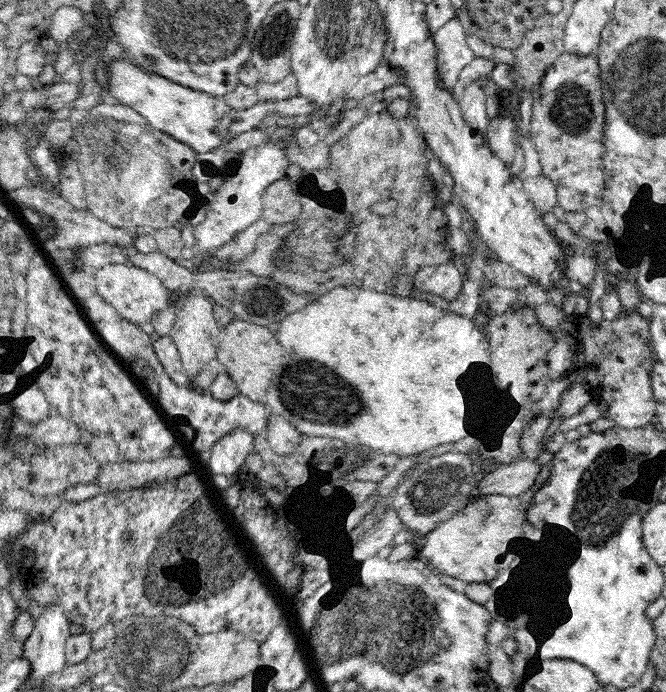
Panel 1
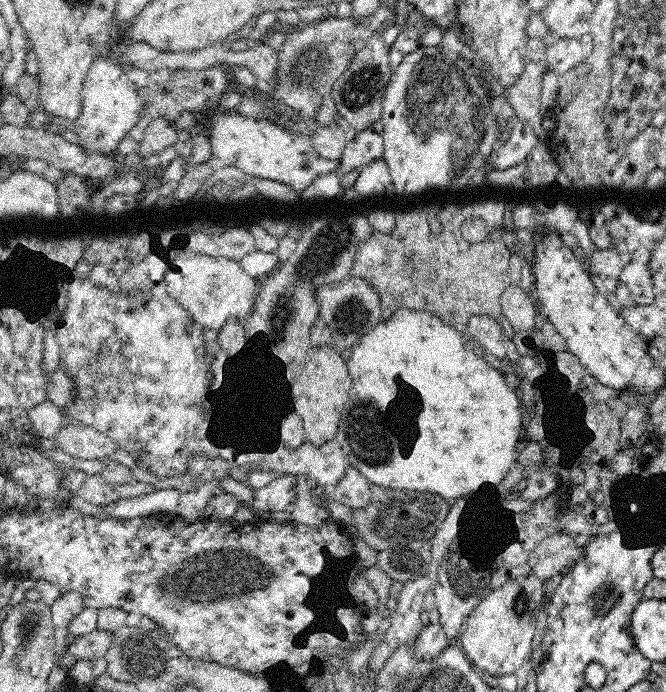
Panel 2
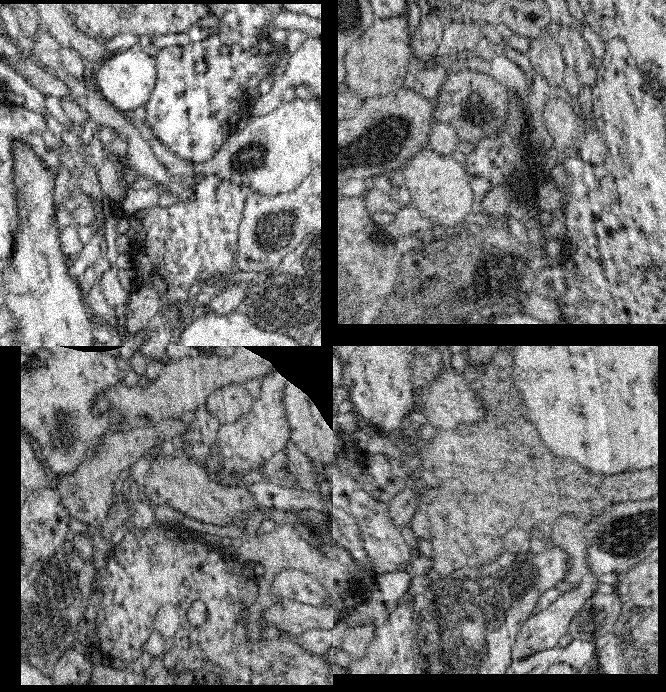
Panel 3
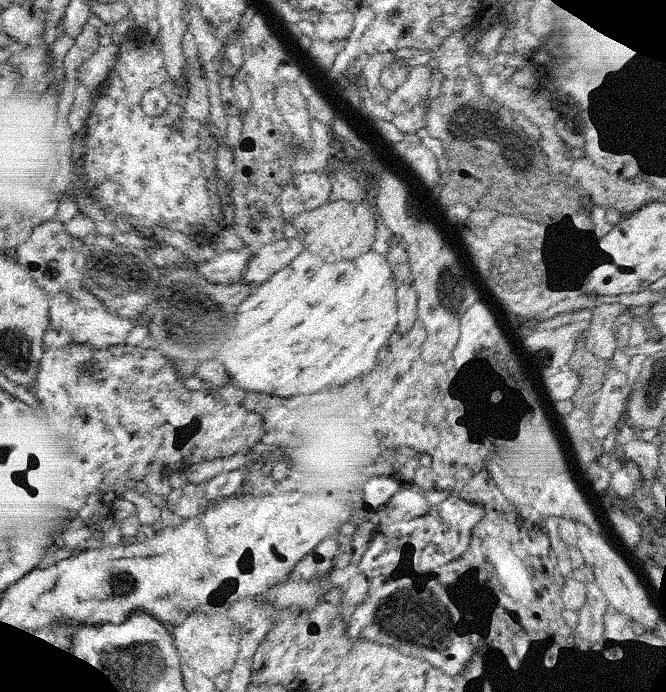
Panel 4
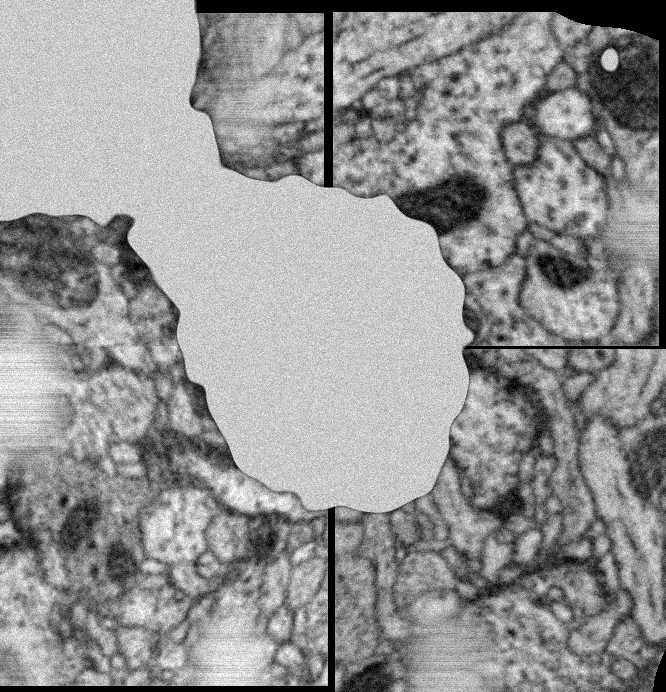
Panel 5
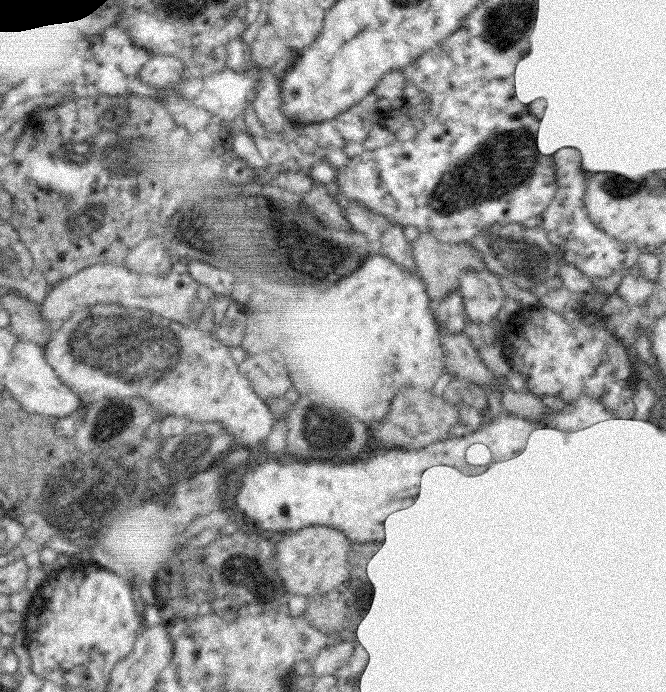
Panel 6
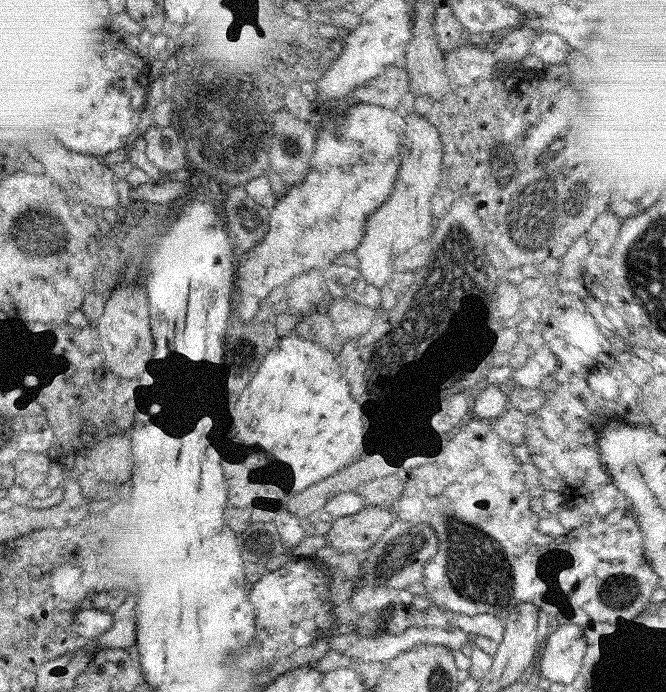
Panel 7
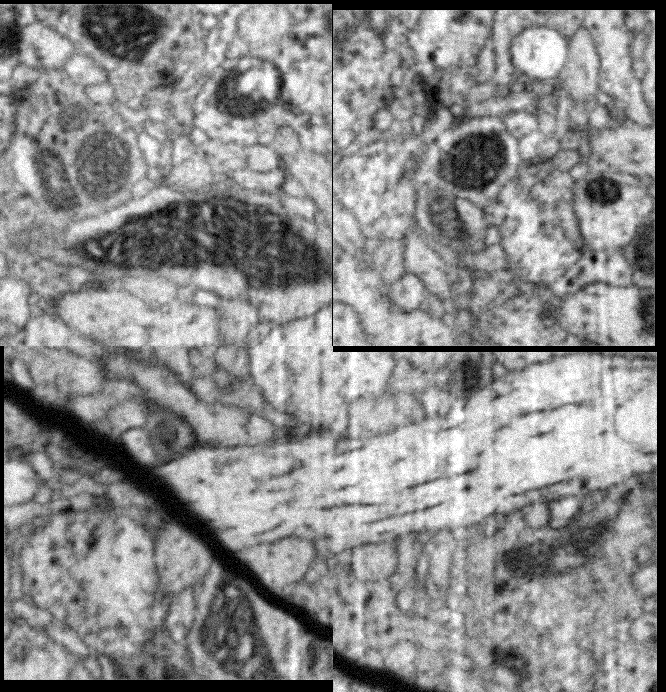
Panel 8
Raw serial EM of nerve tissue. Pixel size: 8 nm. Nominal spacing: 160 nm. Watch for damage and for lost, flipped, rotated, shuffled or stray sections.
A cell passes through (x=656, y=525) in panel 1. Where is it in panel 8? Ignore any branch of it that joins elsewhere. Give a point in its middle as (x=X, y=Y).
(x=538, y=52)

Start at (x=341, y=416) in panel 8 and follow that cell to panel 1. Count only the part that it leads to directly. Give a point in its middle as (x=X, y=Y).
(x=387, y=377)

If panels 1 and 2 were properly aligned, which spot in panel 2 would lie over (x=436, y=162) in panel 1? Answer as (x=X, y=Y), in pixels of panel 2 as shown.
(x=506, y=210)

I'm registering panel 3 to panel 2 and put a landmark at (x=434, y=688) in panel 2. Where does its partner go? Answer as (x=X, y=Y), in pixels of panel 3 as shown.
(x=80, y=460)

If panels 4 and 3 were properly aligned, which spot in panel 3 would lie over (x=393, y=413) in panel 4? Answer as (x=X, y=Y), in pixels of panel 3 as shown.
(x=503, y=466)

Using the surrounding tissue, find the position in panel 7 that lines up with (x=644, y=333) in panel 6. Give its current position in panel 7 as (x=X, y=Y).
(x=289, y=684)

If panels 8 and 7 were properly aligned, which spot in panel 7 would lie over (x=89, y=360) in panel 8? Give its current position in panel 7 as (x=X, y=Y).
(x=340, y=166)

